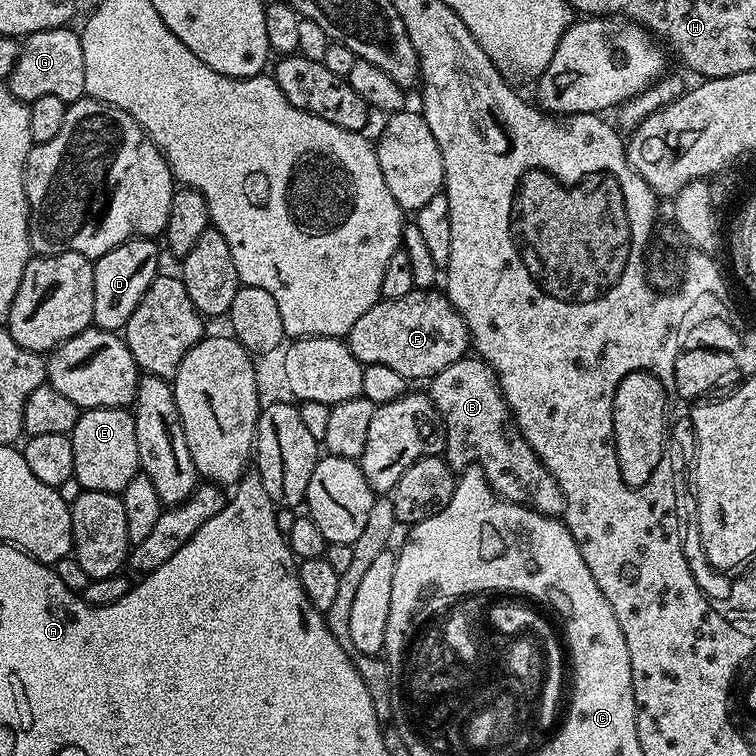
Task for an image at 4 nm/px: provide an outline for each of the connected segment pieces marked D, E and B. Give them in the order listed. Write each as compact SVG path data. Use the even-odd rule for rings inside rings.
M137 238L114 246L106 254L95 257L94 270L94 314L92 323L108 332L123 329L125 322L134 314L138 302L146 294L149 286L156 281L160 268L161 245L152 238Z
M90 408L81 411L70 435L74 450L72 475L85 490L120 494L140 472L138 438L134 438L134 418L128 408Z
M468 354L464 359L446 366L446 370L432 377L430 395L439 423L444 423L442 452L449 468L463 470L478 467L483 470L492 491L502 499L521 504L543 516L563 517L562 486L554 482L554 474L546 470L538 454L534 454L526 438L510 419L508 403L500 393L496 375L485 360Z

